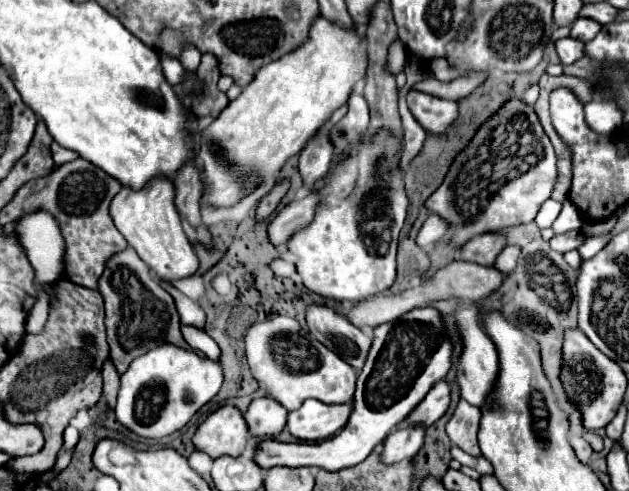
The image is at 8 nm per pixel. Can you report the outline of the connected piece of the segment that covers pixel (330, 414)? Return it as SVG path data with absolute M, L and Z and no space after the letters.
M306 399L300 409L288 413L286 429L300 441L322 441L346 425L350 411L348 405L326 405Z

